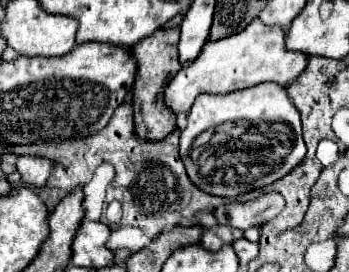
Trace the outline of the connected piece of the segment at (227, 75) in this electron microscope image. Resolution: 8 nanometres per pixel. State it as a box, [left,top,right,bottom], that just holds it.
[164,19,308,113]

